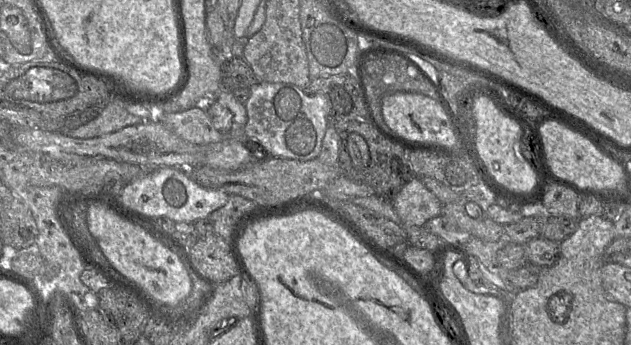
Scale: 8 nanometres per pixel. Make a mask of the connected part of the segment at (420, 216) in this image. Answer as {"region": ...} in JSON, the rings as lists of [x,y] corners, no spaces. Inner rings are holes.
{"region":[[[414,177],[389,199],[403,227],[424,226],[430,219],[439,216],[443,204]]]}

